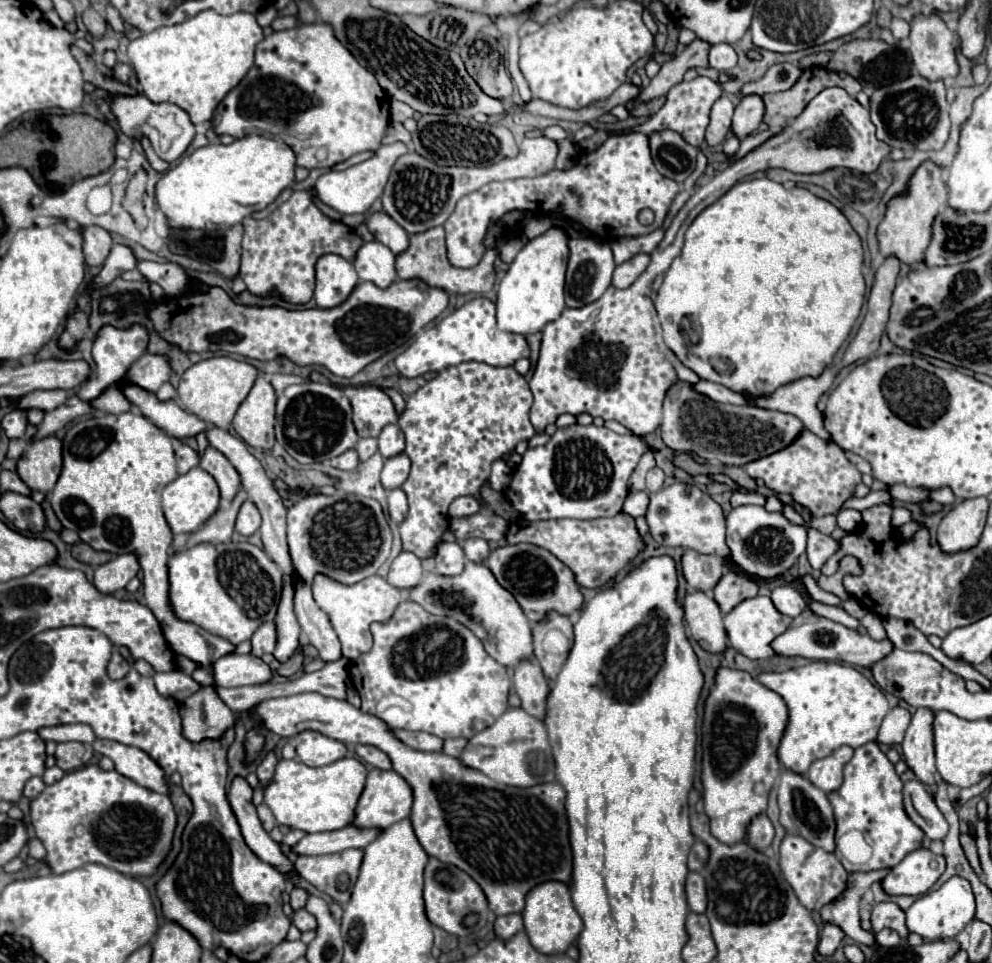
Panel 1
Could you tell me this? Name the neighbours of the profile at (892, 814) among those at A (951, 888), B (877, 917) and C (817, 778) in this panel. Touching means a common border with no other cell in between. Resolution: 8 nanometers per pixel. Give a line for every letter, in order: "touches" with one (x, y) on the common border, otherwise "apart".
A: apart
B: apart
C: touches (843, 773)

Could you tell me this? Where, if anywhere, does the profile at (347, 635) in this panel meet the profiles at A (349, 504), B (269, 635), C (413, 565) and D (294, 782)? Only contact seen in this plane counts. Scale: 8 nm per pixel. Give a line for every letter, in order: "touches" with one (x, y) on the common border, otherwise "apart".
A: touches (341, 582)
B: apart
C: touches (392, 585)
D: apart

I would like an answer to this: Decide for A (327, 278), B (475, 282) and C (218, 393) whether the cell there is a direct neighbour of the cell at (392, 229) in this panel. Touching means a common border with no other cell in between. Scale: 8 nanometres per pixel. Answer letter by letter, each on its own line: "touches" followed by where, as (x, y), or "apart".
A: apart
B: touches (407, 248)
C: apart

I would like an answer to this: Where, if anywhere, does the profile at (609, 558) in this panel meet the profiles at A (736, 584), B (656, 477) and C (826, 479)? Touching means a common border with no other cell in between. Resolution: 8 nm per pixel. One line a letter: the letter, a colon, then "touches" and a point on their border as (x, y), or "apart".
A: apart
B: apart
C: apart

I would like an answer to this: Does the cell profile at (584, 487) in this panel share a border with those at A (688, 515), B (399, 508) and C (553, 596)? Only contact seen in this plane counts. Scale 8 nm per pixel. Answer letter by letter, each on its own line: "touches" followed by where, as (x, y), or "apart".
A: apart
B: apart
C: apart

